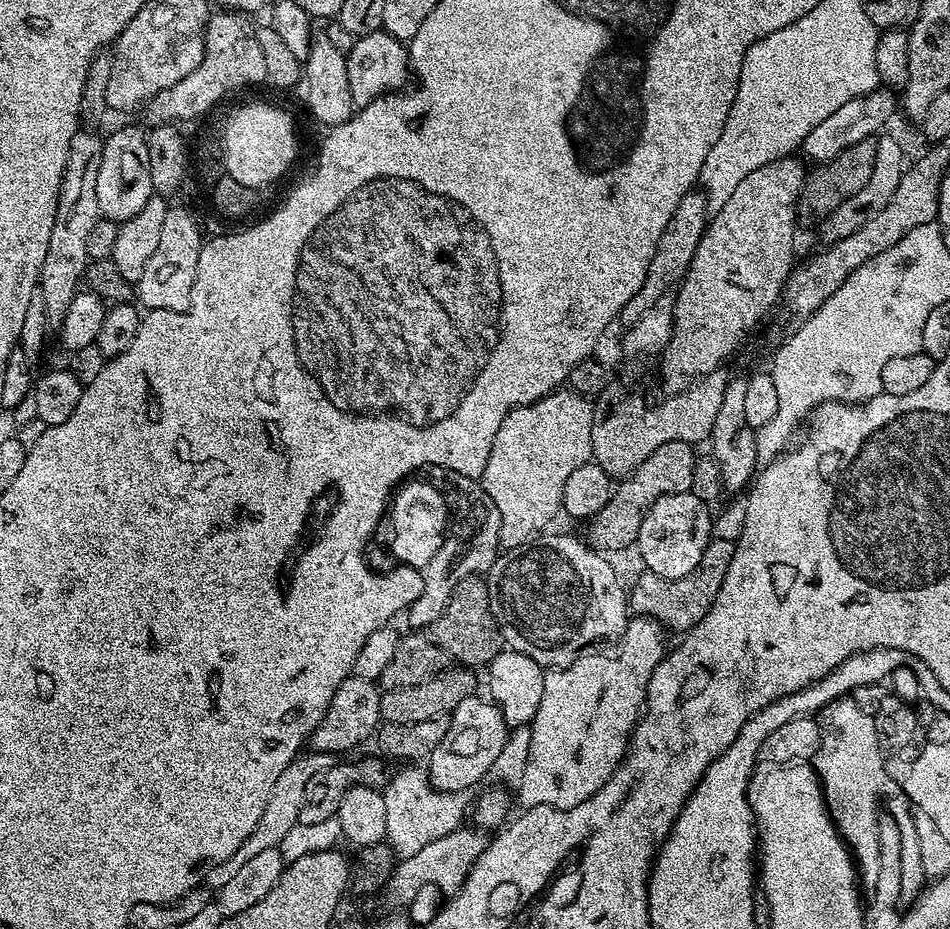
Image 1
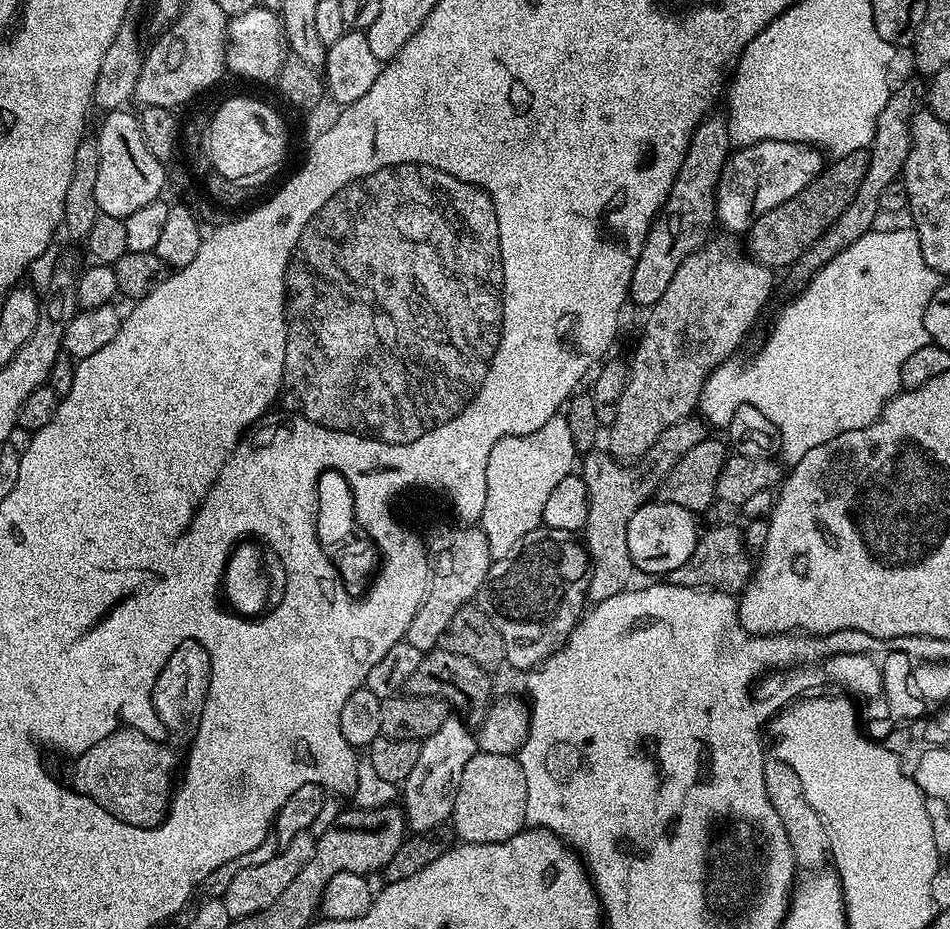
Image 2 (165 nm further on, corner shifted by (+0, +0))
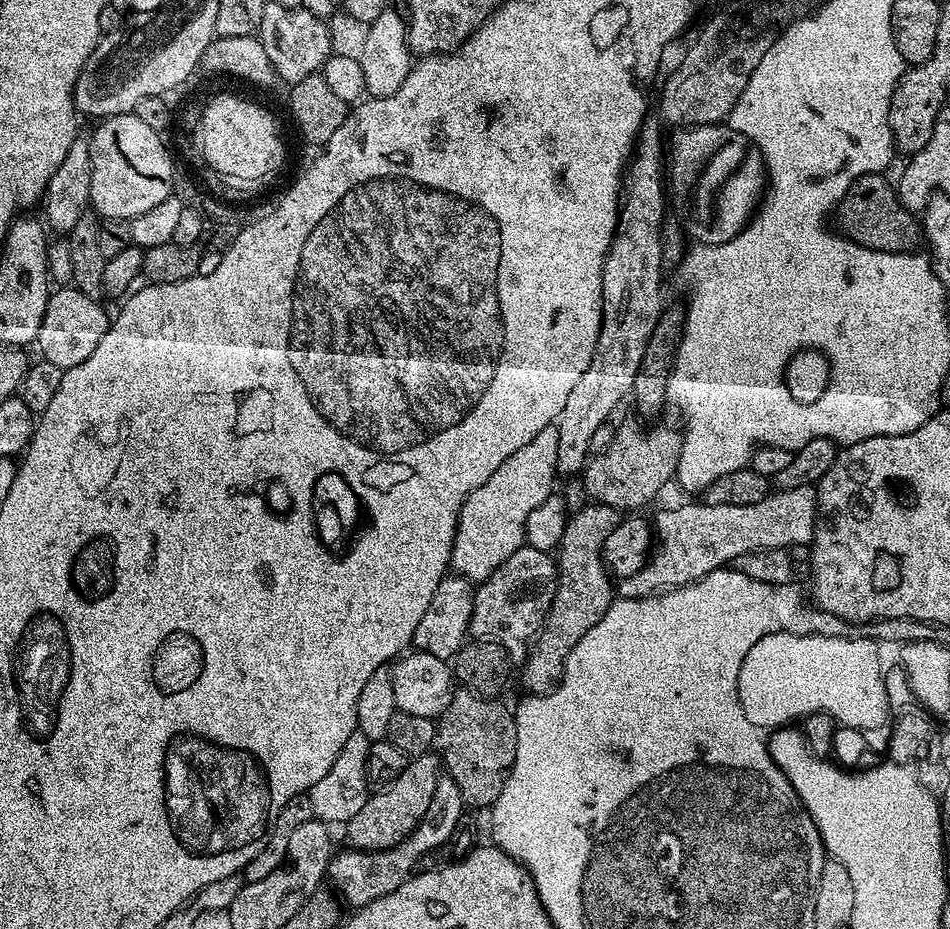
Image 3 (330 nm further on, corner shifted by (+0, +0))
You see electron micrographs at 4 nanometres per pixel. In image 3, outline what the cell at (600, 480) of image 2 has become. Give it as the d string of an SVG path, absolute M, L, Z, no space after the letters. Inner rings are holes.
M588 502L571 513L558 549L556 597L552 599L544 625L522 661L524 673L520 680L528 687L529 693L547 694L559 684L564 677L564 663L570 650L582 642L582 634L595 626L612 604L614 580L604 565L604 543L610 538L610 530L614 530L621 519L617 509L595 502Z

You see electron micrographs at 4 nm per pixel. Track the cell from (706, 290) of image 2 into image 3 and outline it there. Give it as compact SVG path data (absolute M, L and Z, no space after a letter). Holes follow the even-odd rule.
M621 423L617 427L614 442L610 442L606 450L595 453L585 464L582 477L589 501L617 510L640 510L636 508L646 507L668 483L673 483L680 461L683 435L668 428L640 432L641 425L636 424Z

